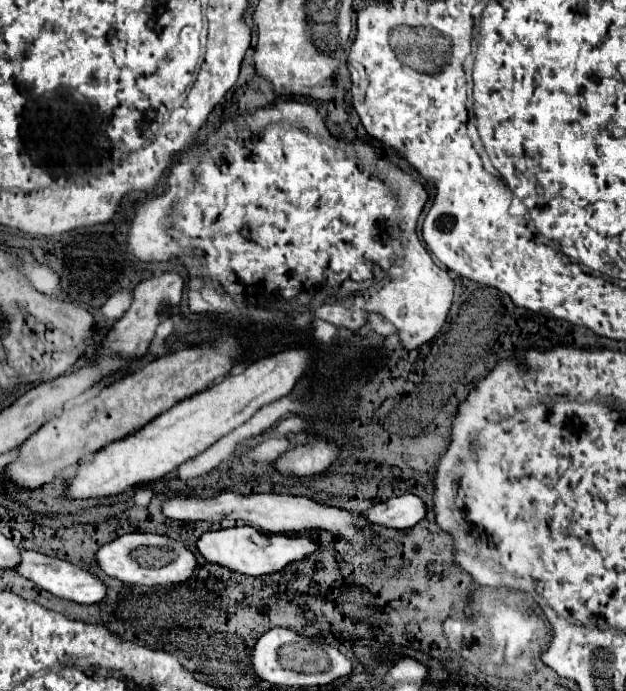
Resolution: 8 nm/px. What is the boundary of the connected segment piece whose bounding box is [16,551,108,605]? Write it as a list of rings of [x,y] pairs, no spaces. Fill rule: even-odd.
[[[22,551],[22,561],[20,565],[16,567],[16,571],[34,581],[38,587],[50,591],[52,595],[56,597],[62,597],[62,599],[70,599],[70,601],[76,601],[76,603],[84,603],[84,605],[92,605],[92,603],[100,603],[104,597],[106,597],[106,583],[102,579],[98,579],[96,575],[92,575],[90,571],[84,571],[68,561],[60,561],[60,559],[54,559],[54,557],[46,557],[38,551]]]

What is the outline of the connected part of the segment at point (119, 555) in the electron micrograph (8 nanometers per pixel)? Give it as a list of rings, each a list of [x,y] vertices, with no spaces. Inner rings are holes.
[[[128,533],[112,543],[106,543],[96,553],[98,565],[110,577],[118,577],[122,583],[146,585],[146,587],[172,587],[186,583],[194,577],[198,561],[196,555],[182,543],[166,535],[156,533]]]

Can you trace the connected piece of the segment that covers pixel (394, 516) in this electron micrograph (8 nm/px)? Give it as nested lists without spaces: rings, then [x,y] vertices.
[[[412,493],[392,497],[384,503],[372,505],[362,513],[368,527],[390,527],[390,529],[410,529],[426,515],[424,501]]]

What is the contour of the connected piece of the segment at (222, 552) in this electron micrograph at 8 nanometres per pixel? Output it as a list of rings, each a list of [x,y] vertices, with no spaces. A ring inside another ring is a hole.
[[[244,525],[244,527],[230,527],[230,529],[204,533],[198,539],[196,547],[208,563],[226,567],[230,571],[238,571],[242,575],[266,575],[266,573],[282,571],[286,565],[310,557],[320,549],[320,539],[302,533],[294,533],[294,535],[262,533],[250,525]]]

